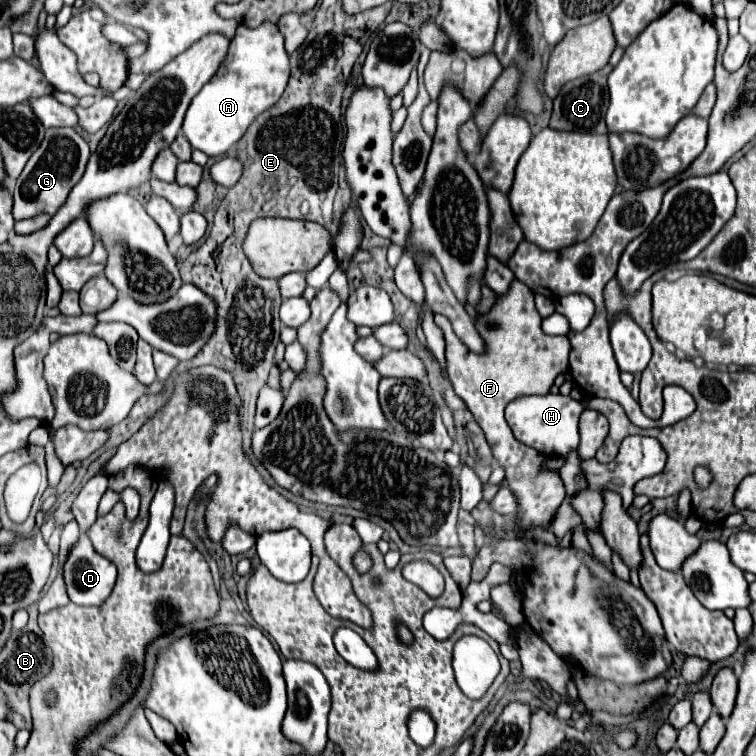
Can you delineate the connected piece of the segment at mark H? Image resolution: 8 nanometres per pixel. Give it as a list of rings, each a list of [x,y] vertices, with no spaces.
[[[547,394],[547,396],[523,396],[513,400],[505,410],[505,420],[511,426],[515,438],[545,456],[567,456],[579,444],[579,416],[583,412],[581,402],[561,396],[561,394]]]

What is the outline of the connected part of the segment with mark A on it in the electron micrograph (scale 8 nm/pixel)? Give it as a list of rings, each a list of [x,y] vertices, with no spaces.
[[[265,22],[257,28],[239,26],[235,38],[231,40],[227,60],[187,108],[181,130],[191,148],[201,150],[207,156],[225,154],[241,140],[249,124],[281,98],[287,78],[289,54],[285,52],[279,28],[271,22]]]

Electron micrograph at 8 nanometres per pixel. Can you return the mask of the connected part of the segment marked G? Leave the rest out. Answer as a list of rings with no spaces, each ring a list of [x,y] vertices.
[[[51,128],[45,132],[41,146],[33,152],[21,176],[17,178],[13,192],[13,218],[25,220],[39,214],[53,216],[65,202],[71,188],[81,180],[89,160],[89,144],[79,136],[75,128]]]

